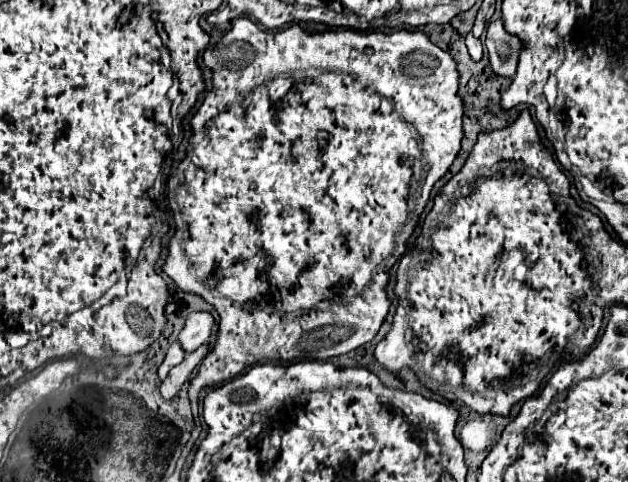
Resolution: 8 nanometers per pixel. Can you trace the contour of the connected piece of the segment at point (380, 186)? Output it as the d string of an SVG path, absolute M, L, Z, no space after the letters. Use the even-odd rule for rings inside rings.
M239 18L239 20L235 20L231 30L221 38L221 42L215 48L207 48L203 52L203 62L213 68L213 80L215 82L213 82L213 88L209 90L209 94L205 96L205 100L201 102L197 114L191 120L193 136L188 147L191 152L187 154L187 158L181 162L181 168L179 168L181 184L180 179L175 175L171 176L167 182L169 206L179 204L179 208L183 212L183 220L187 222L187 227L182 220L181 213L175 214L173 217L174 222L179 222L183 226L177 229L177 232L171 237L168 248L169 258L165 260L165 266L163 266L165 274L169 274L181 290L203 296L209 304L213 304L217 308L217 312L221 316L217 342L215 342L213 350L209 352L209 356L201 362L199 374L191 380L191 386L189 386L189 398L191 398L195 420L199 420L197 402L199 402L199 394L201 394L203 388L233 380L235 376L239 376L243 370L251 368L253 364L267 362L267 360L275 360L275 362L283 362L283 364L303 362L303 360L327 360L331 356L347 354L347 352L363 346L365 342L373 340L373 336L379 332L379 328L381 328L381 324L383 324L383 320L389 312L389 300L383 292L383 288L389 280L387 270L403 256L405 240L413 232L415 220L421 214L421 210L425 208L425 202L429 200L433 184L453 164L453 160L455 160L455 156L461 148L461 138L463 138L463 128L461 128L463 102L457 94L459 74L455 70L455 62L445 50L435 46L429 40L427 34L423 34L419 30L413 30L413 32L411 30L397 30L397 32L391 32L391 34L387 34L387 32L359 32L359 30L307 32L299 24L293 24L285 30L269 32L269 30L261 30L249 18ZM182 238L183 248L185 248L185 252L187 252L187 256L193 264L187 261L187 256L181 249L180 239ZM207 284L215 286L223 296L213 292ZM337 296L345 296L349 302L331 304L331 300L337 298ZM243 306L245 308L257 306L265 312L295 312L295 310L311 310L311 312L307 312L307 314L303 314L303 312L299 312L299 314L265 314L261 310L243 310Z

